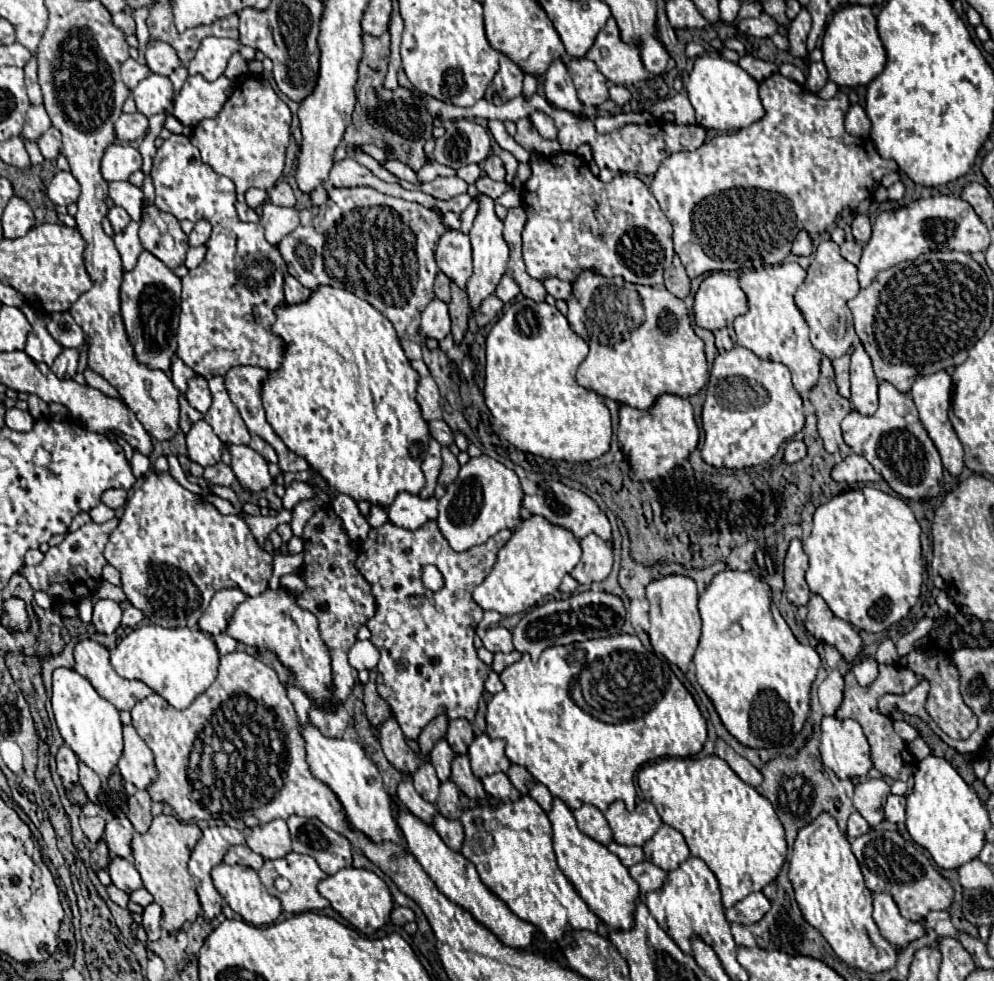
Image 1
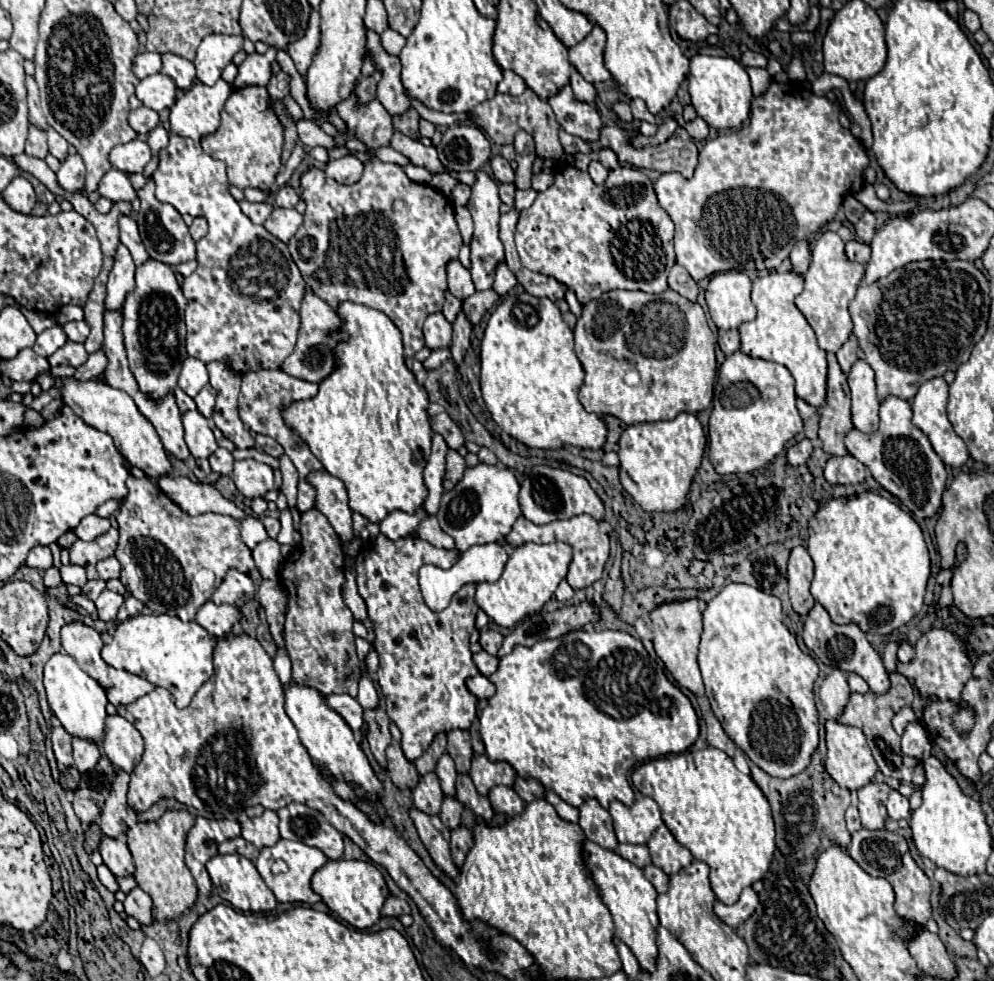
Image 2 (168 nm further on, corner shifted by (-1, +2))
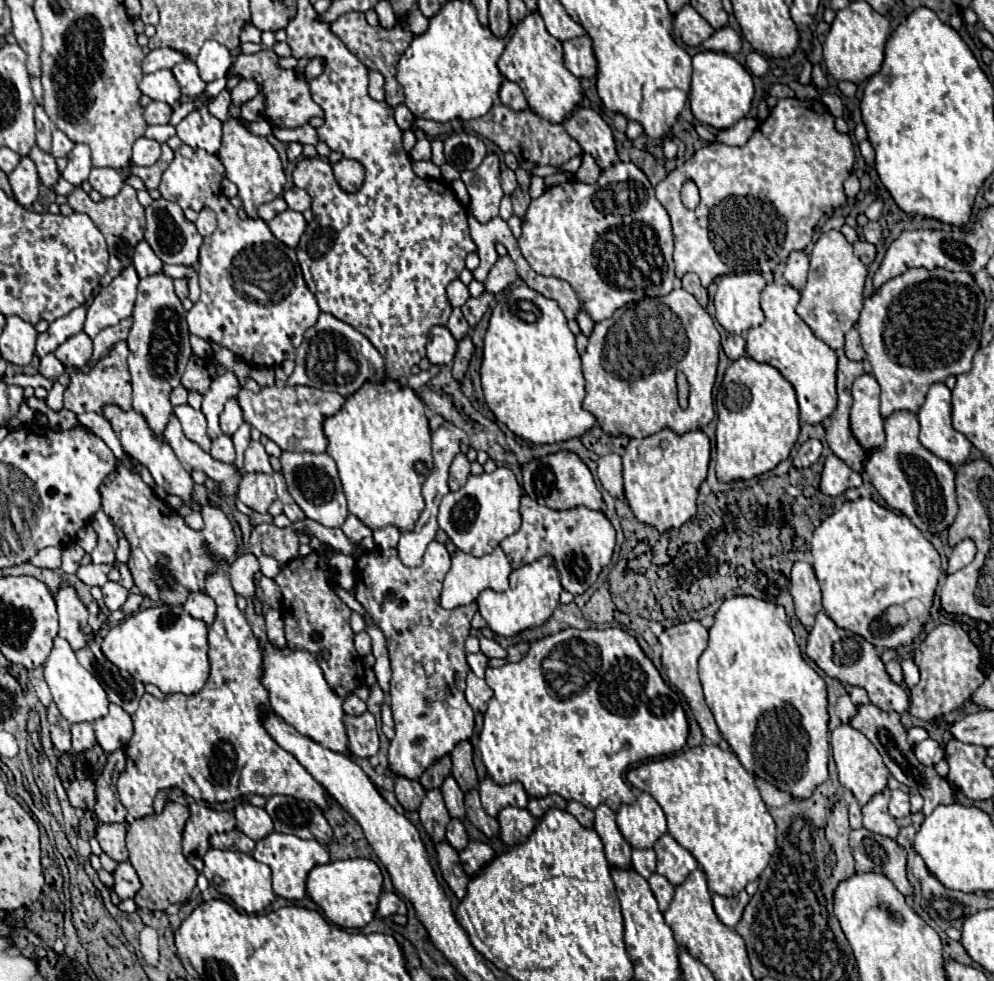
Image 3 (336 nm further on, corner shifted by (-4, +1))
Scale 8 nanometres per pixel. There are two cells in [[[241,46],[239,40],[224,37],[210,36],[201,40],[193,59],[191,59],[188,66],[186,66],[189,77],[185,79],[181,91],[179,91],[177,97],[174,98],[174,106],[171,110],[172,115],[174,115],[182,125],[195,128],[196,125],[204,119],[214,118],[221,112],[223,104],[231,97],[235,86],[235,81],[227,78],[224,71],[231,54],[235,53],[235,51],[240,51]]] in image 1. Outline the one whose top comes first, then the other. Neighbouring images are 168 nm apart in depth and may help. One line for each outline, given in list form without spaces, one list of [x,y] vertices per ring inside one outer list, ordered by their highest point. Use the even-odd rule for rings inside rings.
[[[205,37],[186,69],[188,75],[201,75],[206,81],[213,82],[224,75],[228,59],[235,51],[240,51],[239,40],[224,37]]]
[[[189,75],[174,98],[172,115],[184,126],[195,128],[204,119],[214,118],[233,94],[235,81],[221,75],[213,82],[201,75]]]

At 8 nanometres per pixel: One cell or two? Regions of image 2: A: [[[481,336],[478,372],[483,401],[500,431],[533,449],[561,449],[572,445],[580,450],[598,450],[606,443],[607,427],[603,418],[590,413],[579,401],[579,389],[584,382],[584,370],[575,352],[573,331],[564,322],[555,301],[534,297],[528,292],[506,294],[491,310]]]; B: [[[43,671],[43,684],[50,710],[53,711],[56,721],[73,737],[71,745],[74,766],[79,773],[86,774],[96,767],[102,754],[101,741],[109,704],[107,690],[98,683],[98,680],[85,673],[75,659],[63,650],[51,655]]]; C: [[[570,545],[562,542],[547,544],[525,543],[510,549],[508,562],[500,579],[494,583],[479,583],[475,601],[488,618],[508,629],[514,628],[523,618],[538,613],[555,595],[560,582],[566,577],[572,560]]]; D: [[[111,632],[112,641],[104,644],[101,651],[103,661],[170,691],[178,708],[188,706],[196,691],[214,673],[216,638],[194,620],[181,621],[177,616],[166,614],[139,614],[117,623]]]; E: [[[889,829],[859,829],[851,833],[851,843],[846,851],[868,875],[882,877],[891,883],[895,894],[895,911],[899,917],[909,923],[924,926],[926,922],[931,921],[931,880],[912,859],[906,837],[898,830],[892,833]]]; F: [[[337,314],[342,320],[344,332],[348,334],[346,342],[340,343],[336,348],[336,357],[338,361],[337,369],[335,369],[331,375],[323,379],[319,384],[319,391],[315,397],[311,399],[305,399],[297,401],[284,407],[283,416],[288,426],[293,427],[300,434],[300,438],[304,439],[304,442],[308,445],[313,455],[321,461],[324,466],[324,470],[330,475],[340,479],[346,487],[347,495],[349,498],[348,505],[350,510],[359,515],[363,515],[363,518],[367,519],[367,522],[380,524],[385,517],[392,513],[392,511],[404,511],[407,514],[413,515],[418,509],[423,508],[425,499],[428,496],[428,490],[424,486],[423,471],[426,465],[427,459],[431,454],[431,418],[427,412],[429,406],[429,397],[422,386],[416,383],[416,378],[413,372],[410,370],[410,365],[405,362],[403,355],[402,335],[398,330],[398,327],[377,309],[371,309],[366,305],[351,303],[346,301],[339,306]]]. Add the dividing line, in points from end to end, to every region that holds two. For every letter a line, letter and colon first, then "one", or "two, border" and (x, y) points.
A: one
B: two, border (73, 737), (89, 738), (100, 746)
C: one
D: one
E: one
F: one

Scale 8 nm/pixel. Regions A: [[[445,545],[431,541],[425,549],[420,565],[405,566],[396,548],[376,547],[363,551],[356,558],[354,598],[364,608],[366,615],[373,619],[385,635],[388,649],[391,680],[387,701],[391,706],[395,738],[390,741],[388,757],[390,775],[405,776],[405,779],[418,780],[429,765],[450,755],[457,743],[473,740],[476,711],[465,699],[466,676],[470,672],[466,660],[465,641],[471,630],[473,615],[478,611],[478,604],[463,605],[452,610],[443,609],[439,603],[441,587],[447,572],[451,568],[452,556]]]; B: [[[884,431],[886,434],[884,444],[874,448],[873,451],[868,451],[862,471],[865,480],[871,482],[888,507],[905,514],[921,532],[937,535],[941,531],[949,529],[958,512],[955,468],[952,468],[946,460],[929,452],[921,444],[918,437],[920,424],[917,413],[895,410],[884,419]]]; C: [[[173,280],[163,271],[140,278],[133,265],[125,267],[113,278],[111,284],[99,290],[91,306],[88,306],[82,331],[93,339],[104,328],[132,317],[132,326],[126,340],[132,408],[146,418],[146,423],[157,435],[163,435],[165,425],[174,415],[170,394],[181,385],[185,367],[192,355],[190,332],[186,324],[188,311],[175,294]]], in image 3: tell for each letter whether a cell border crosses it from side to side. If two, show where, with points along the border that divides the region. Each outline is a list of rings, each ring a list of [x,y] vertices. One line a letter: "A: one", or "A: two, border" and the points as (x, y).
A: one
B: one
C: two, border (140, 278), (132, 307), (132, 316)

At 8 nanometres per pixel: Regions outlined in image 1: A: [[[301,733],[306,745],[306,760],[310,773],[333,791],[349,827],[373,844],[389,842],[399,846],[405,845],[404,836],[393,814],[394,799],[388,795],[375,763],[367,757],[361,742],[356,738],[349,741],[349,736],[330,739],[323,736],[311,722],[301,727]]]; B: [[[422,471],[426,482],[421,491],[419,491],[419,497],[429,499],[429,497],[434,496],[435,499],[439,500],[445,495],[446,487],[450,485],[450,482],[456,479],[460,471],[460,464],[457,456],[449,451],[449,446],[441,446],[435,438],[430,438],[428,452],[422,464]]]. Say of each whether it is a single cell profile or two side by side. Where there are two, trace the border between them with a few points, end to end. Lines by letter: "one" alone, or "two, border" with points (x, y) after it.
A: one
B: two, border (442, 446), (440, 448), (441, 466), (433, 489), (434, 495)

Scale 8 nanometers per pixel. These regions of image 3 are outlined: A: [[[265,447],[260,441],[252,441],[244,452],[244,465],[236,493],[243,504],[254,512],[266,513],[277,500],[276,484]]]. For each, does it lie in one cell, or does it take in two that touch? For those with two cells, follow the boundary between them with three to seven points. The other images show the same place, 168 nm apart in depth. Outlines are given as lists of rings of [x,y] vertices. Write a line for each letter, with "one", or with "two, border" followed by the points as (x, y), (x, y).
A: two, border (242, 470), (262, 471), (272, 475)

